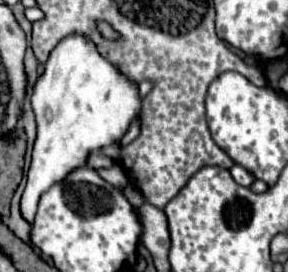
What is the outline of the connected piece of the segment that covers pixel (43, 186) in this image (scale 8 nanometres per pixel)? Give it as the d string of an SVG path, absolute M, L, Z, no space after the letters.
M84 36L64 38L44 64L44 74L34 84L32 108L38 124L28 184L22 194L22 216L32 222L38 198L68 172L86 164L86 156L124 136L130 120L140 114L138 86L130 84L108 64Z

